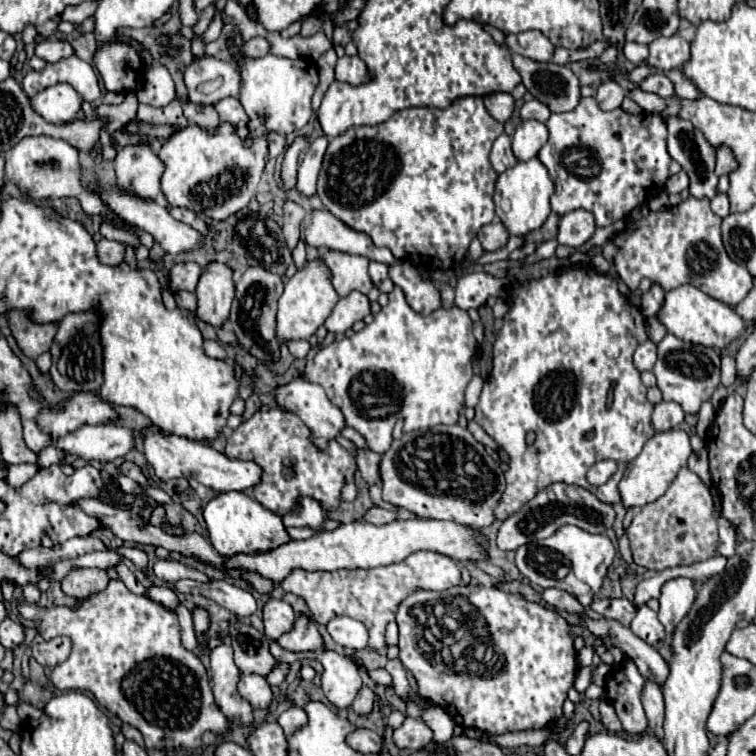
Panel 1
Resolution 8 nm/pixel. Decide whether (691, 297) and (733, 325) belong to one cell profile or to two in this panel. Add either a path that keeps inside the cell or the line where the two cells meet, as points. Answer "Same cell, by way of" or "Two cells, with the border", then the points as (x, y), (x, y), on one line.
Same cell, by way of (699, 297), (716, 323)

